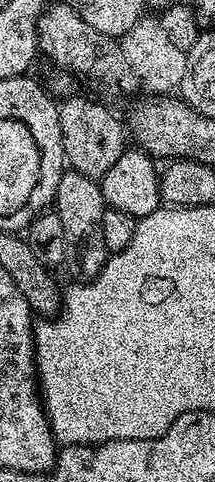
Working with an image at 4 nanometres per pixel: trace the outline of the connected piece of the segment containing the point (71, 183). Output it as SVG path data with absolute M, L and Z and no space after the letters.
M70 169L64 170L57 185L53 209L61 217L61 226L65 232L65 267L75 274L76 280L90 281L97 278L107 263L109 252L105 245L105 232L101 221L107 208L96 180Z

